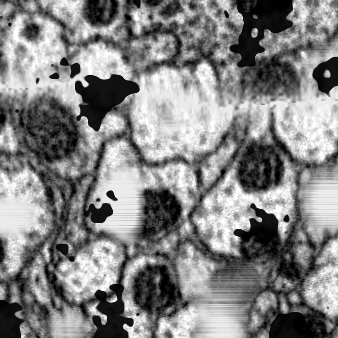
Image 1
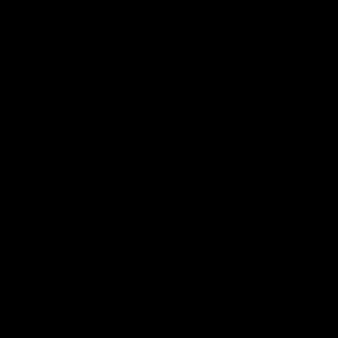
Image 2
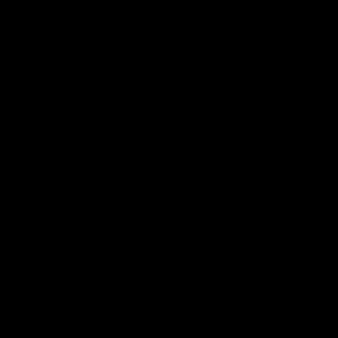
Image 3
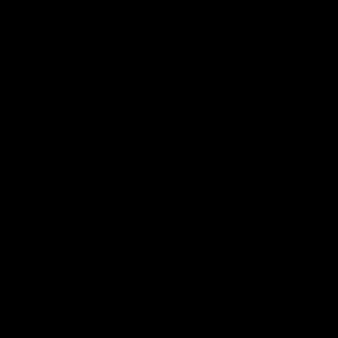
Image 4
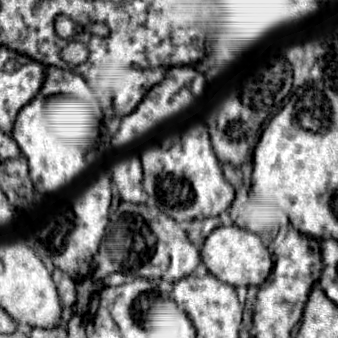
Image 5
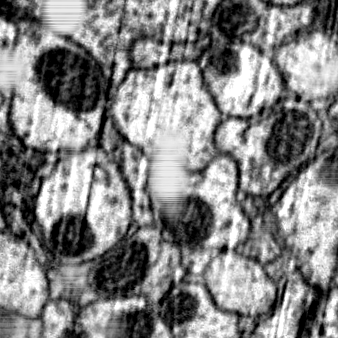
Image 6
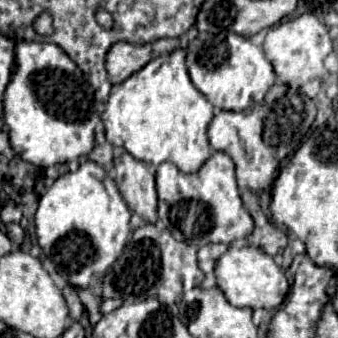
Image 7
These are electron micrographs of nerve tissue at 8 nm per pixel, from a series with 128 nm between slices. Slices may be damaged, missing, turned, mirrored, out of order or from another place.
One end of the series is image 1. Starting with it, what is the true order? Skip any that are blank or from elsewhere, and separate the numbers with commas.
1, 6, 7, 5

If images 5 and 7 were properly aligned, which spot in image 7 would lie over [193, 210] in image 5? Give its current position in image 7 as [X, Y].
[207, 235]

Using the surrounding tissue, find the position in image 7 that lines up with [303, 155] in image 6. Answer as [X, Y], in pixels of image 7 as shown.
[301, 140]

